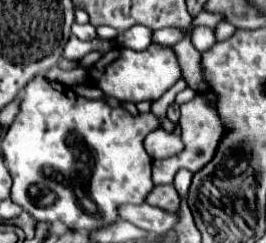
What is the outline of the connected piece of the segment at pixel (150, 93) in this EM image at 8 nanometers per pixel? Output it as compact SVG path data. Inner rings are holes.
M151 44L147 50L135 52L123 46L119 48L115 46L105 56L107 58L101 58L95 66L89 68L89 76L91 76L91 82L97 84L107 96L113 96L117 100L125 100L133 104L143 100L155 102L181 78L181 70L177 66L177 58L171 48Z

